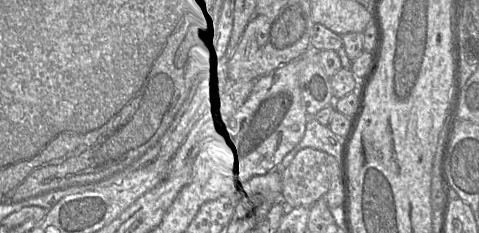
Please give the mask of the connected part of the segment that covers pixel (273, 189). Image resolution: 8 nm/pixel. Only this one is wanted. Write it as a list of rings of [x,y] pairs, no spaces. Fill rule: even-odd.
[[[278,169],[252,175],[239,188],[243,196],[264,196],[273,205],[283,202],[281,173]]]

